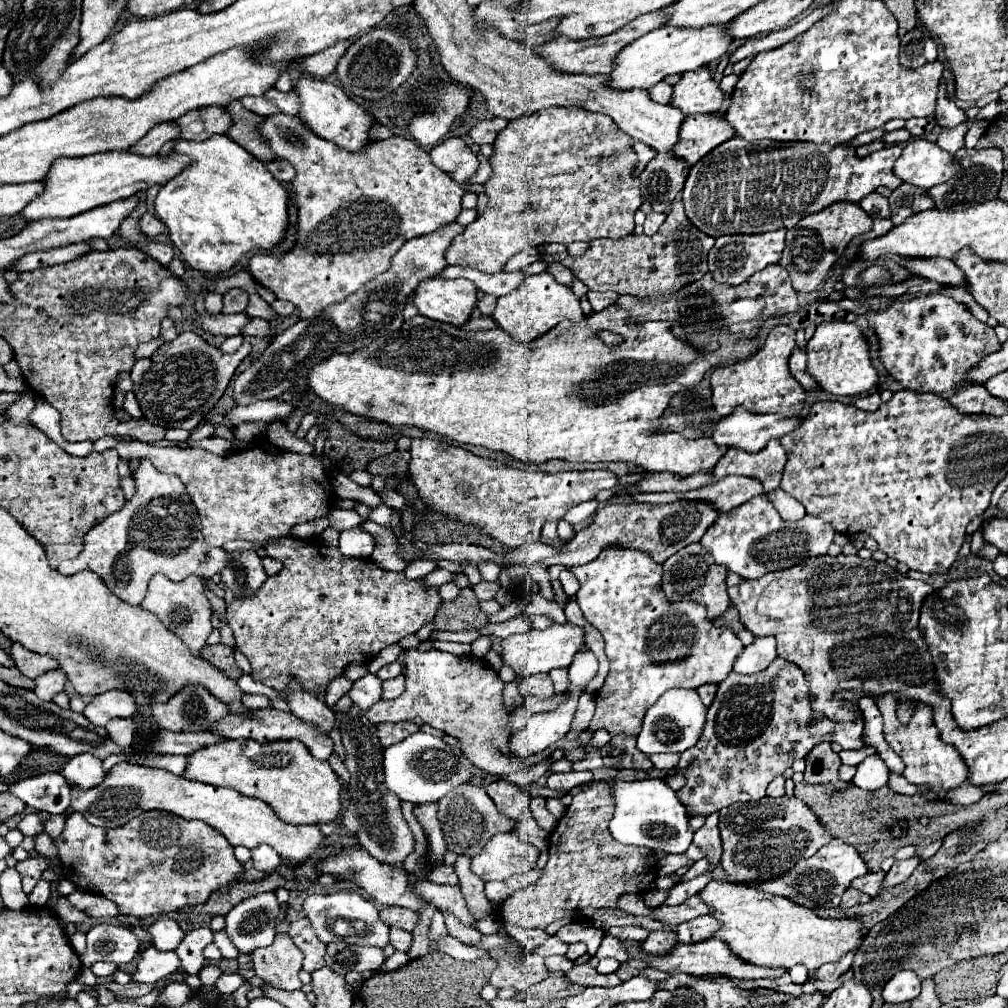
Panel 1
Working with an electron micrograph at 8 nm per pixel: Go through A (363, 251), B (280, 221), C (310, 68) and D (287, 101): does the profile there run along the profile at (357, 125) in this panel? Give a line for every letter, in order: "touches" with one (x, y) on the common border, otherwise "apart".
A: touches (328, 139)
B: apart
C: touches (312, 75)
D: touches (297, 101)

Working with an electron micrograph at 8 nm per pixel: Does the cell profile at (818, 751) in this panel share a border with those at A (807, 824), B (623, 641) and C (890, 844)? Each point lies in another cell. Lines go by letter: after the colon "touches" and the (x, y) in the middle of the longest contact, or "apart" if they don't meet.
A: apart
B: apart
C: touches (826, 783)

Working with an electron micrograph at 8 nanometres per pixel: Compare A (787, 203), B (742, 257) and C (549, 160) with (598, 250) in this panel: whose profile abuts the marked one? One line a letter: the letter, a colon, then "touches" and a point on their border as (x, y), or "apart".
A: touches (693, 223)
B: touches (707, 255)
C: touches (611, 237)

